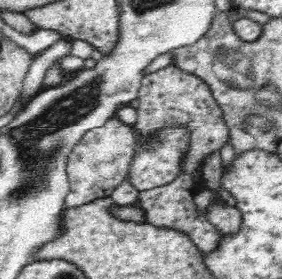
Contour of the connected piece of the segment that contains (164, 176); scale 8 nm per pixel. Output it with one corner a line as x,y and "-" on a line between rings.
180,123
160,127
152,135
138,135
138,149
130,163
128,183
138,191
148,191
148,189
156,189
172,183
178,175
182,175
182,167
186,163
190,145
192,145
192,133
186,125
180,125

